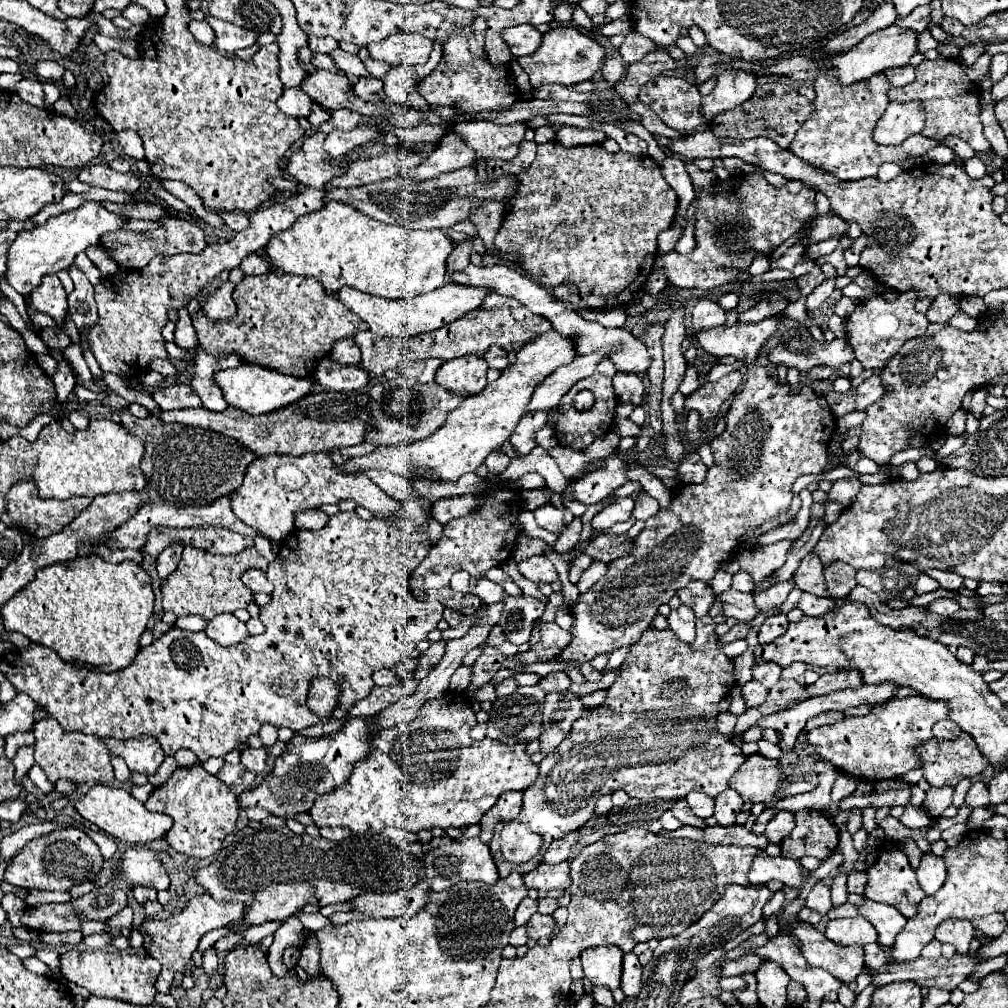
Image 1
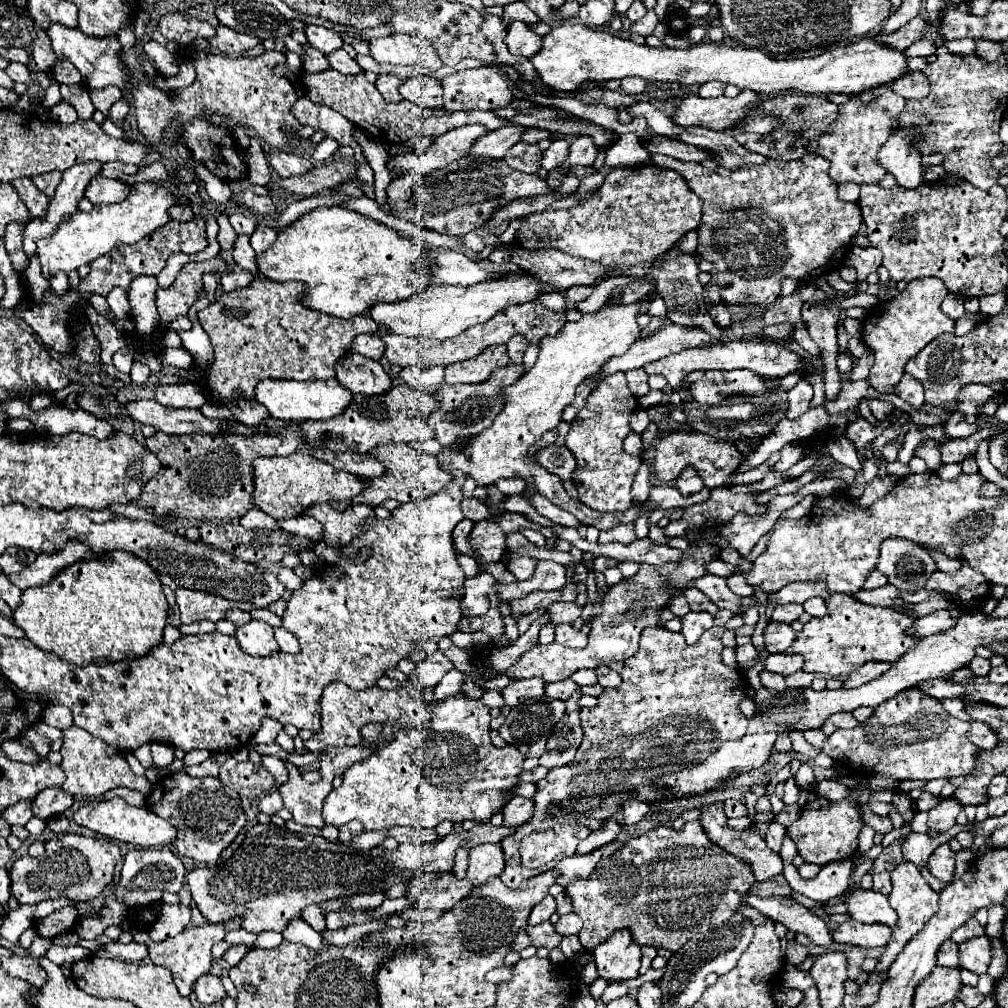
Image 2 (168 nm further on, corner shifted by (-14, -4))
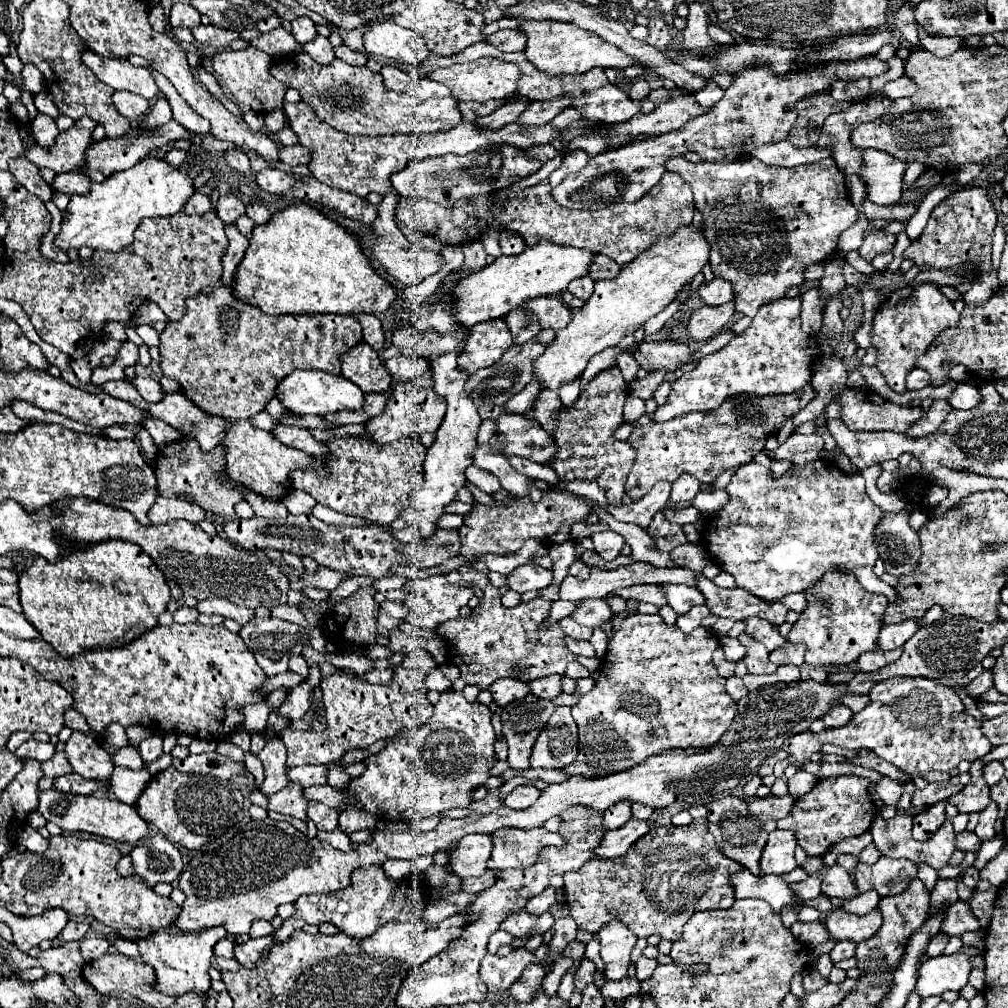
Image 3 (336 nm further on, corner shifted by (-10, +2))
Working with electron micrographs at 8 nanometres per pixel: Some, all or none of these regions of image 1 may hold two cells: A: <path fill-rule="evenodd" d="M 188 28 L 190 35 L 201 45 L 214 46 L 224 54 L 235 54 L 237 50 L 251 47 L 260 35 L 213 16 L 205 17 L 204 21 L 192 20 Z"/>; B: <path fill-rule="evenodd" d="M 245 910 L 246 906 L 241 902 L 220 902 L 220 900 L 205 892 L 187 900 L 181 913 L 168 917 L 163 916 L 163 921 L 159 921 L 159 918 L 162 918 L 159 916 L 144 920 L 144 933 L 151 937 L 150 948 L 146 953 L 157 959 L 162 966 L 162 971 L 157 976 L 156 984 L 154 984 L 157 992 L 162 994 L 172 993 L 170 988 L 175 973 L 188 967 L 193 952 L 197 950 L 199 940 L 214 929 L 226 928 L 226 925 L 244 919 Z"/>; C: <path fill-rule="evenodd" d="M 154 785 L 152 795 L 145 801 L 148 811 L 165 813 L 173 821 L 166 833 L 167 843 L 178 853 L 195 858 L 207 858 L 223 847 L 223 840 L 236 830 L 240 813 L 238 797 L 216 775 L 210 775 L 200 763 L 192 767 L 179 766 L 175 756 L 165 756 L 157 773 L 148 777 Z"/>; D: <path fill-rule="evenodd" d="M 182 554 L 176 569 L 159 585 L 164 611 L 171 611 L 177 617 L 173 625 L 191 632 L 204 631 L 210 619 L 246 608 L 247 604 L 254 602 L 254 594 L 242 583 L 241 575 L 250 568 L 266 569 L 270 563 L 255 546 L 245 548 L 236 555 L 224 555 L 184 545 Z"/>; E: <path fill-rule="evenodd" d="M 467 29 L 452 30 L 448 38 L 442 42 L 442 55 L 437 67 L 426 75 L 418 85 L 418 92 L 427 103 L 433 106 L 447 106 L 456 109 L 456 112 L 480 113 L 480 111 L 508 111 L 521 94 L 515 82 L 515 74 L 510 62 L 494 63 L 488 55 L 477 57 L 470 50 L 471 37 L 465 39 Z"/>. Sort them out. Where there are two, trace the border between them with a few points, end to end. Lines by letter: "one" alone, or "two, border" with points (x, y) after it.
A: two, border (204, 19), (212, 29), (214, 45)
B: one
C: two, border (180, 766), (170, 774), (165, 782), (156, 787)
D: two, border (177, 617), (185, 614), (196, 614), (207, 621)
E: one

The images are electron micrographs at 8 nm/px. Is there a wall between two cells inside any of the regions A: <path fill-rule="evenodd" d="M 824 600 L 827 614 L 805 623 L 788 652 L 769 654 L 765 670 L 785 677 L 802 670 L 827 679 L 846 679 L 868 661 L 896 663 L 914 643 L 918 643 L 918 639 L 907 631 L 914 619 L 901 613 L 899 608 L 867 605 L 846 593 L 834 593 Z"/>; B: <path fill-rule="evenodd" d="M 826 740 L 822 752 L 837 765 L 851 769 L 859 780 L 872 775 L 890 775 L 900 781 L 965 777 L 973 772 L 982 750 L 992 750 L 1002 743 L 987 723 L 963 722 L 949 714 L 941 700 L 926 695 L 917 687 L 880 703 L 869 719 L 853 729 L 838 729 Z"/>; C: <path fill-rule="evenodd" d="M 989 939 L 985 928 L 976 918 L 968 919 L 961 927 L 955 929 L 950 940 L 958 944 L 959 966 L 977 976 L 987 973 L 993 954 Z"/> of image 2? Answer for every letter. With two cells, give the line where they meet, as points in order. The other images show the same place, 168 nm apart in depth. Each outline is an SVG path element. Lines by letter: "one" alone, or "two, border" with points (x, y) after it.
A: two, border (787, 652), (798, 653), (802, 656), (802, 669)
B: two, border (970, 724), (969, 729), (965, 733), (966, 737), (981, 750)
C: two, border (985, 935), (974, 936), (958, 944)

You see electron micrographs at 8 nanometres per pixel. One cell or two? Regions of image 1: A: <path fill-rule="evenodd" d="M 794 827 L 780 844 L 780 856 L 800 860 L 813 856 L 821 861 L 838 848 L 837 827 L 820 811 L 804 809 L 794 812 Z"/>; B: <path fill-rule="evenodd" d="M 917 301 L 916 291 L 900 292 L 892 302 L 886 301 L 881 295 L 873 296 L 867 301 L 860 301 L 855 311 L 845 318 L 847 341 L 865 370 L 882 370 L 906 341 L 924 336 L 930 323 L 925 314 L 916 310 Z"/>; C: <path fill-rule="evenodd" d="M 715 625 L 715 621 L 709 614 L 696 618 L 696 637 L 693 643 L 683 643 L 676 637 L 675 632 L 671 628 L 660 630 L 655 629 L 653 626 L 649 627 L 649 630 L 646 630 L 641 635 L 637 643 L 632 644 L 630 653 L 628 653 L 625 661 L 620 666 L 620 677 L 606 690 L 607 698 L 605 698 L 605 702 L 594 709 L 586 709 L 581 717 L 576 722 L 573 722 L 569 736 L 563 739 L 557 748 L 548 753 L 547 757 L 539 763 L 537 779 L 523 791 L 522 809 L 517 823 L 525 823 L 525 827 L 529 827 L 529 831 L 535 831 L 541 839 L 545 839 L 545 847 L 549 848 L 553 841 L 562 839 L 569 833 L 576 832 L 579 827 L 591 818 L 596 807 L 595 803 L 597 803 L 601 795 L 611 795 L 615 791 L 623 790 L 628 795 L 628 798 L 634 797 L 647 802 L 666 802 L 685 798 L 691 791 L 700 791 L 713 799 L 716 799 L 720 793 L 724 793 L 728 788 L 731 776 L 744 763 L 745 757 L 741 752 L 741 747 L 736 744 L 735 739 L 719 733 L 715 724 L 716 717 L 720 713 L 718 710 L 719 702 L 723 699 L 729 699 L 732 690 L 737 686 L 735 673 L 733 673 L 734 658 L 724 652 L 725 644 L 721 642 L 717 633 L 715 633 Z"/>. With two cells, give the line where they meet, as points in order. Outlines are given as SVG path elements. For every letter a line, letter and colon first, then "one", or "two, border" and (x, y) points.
A: one
B: one
C: one

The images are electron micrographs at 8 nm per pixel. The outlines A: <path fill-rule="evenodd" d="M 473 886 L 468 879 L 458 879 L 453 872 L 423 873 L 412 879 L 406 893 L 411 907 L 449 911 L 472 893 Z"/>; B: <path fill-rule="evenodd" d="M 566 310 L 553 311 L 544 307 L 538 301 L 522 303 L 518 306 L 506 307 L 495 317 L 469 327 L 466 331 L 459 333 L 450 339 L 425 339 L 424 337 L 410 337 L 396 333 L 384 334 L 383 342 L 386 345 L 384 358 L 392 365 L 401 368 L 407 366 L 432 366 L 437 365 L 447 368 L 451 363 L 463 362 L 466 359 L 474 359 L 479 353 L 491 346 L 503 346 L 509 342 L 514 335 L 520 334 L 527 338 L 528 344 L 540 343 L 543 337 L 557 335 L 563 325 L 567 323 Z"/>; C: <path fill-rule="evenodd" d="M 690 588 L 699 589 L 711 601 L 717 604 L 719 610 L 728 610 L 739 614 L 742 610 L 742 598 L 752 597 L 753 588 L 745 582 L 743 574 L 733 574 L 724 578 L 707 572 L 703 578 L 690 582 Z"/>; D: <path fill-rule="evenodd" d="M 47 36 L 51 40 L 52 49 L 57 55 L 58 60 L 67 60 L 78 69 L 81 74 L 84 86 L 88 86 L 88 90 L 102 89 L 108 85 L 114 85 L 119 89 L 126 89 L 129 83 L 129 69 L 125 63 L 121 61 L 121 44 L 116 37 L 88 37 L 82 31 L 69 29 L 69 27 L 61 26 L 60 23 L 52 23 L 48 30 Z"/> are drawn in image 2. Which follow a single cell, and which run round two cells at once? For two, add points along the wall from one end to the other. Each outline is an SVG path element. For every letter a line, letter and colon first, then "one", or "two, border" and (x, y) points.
A: one
B: one
C: two, border (726, 578), (725, 581), (728, 587), (741, 598)
D: one

